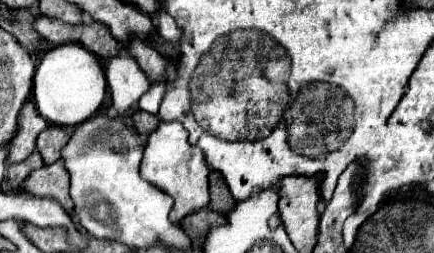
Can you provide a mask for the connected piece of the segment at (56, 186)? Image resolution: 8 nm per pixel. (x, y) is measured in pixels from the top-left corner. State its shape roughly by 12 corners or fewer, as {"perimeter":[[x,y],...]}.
{"perimeter":[[59,159],[35,169],[23,183],[27,193],[65,195],[69,173]]}

